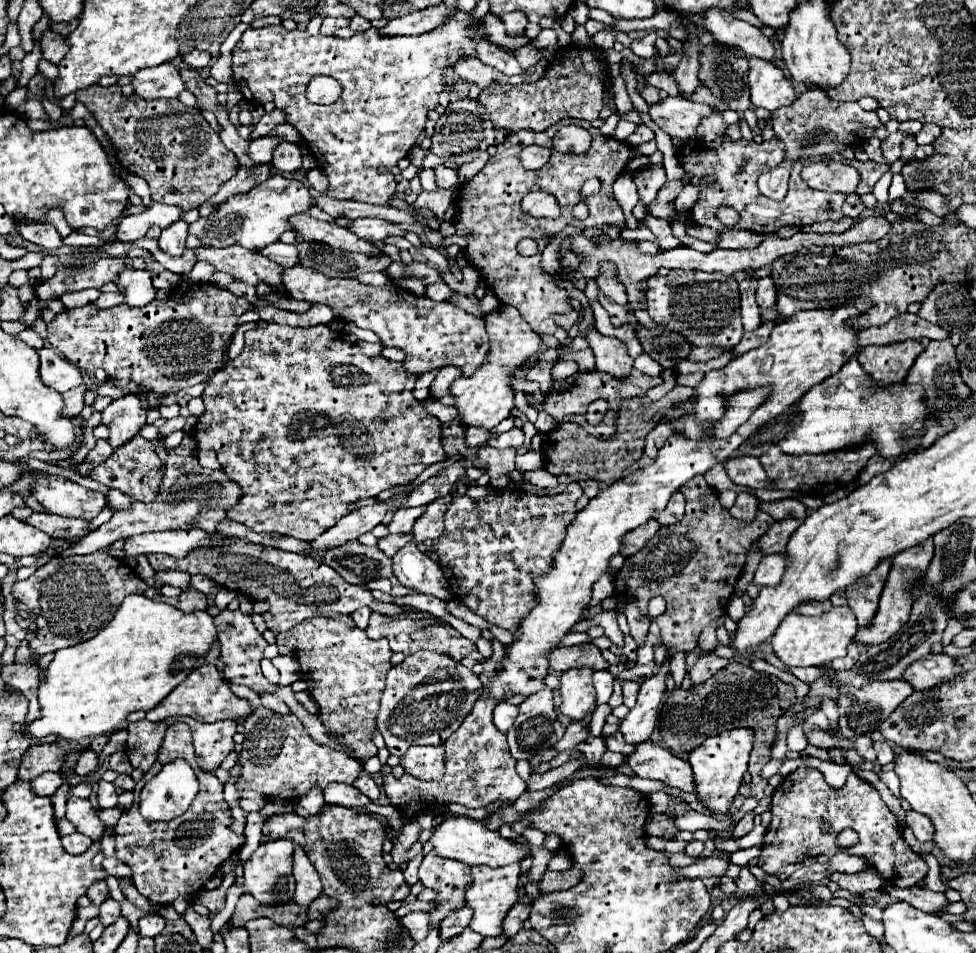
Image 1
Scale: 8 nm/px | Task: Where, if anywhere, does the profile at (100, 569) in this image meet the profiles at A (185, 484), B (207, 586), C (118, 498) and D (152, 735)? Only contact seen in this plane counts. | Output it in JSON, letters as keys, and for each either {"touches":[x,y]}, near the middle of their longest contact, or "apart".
{"A":{"touches":[81,554]},"B":{"touches":[198,590]},"C":"apart","D":"apart"}

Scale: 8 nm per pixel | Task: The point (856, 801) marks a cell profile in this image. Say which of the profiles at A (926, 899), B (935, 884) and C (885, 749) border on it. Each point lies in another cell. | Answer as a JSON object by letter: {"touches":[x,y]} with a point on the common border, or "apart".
{"A":{"touches":[900,886]},"B":{"touches":[926,864]},"C":"apart"}

